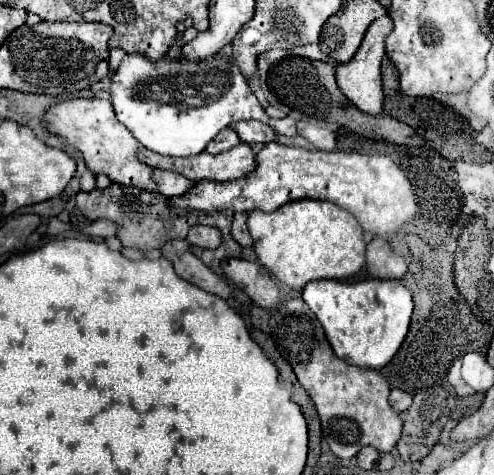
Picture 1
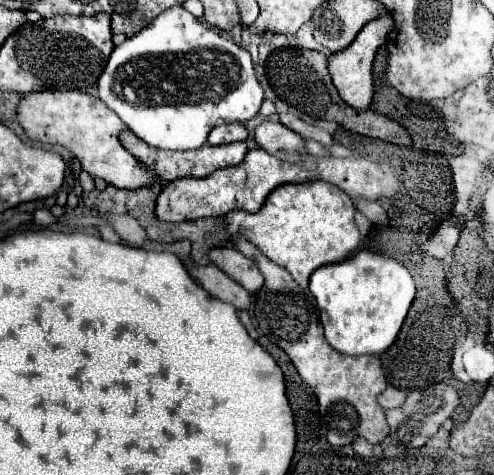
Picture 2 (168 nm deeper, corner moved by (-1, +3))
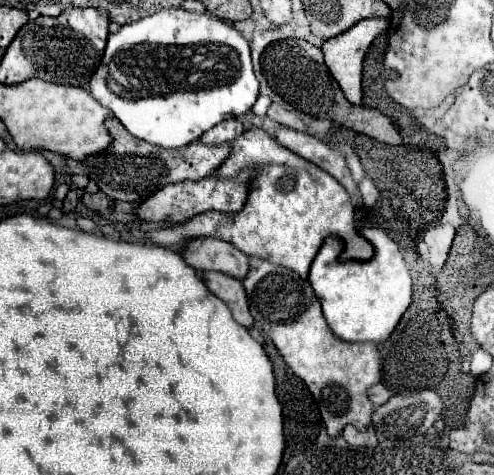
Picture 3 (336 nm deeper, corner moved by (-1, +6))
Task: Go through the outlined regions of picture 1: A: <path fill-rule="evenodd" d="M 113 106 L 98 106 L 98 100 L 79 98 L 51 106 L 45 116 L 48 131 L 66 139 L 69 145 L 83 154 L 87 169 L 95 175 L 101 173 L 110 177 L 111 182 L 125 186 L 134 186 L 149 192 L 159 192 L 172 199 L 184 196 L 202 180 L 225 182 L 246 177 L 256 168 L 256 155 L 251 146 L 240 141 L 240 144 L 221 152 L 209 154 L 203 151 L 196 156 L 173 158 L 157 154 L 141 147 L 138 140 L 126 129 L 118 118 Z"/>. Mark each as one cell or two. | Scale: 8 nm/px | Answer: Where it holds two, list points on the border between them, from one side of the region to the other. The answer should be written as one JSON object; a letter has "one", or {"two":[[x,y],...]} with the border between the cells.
{"A":{"two":[[141,147],[137,151],[137,157],[144,163],[153,167],[181,173],[195,182]]}}

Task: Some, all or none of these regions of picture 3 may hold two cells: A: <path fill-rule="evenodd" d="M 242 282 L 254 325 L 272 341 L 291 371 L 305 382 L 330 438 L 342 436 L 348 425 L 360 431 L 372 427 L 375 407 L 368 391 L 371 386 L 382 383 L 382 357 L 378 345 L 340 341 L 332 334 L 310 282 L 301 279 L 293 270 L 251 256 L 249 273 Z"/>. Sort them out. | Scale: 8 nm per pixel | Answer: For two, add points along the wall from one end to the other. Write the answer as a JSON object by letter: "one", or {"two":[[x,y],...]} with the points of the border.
{"A":"one"}

